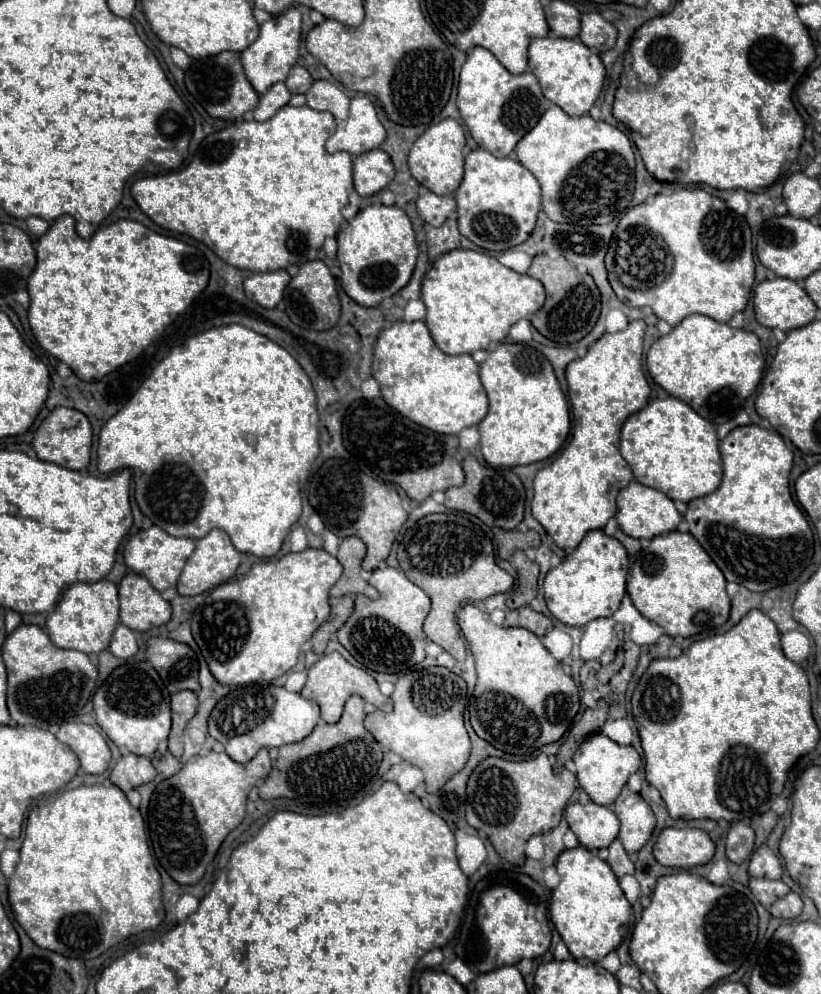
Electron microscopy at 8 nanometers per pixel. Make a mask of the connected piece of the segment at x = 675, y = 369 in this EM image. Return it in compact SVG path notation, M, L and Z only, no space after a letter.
M707 315L685 317L669 335L659 337L649 347L646 361L647 373L657 385L715 425L733 419L743 409L745 399L760 384L765 367L761 343L755 333L733 329Z

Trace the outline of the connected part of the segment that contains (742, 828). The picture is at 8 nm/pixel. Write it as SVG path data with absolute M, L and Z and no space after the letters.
M733 823L729 833L727 833L727 859L733 863L743 863L751 857L753 853L753 841L755 841L755 831L745 825L745 823Z

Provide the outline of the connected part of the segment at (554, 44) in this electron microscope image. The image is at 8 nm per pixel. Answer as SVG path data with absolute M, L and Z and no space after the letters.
M551 35L531 41L529 71L539 79L543 95L551 103L559 105L571 117L585 115L591 109L605 81L605 67L597 53L593 53L577 39L563 39L563 37L551 37Z

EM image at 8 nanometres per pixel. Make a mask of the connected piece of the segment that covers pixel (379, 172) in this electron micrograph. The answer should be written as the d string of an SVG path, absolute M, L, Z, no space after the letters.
M373 149L361 153L353 161L353 185L361 197L375 195L385 189L393 179L393 163L391 157L383 149Z

